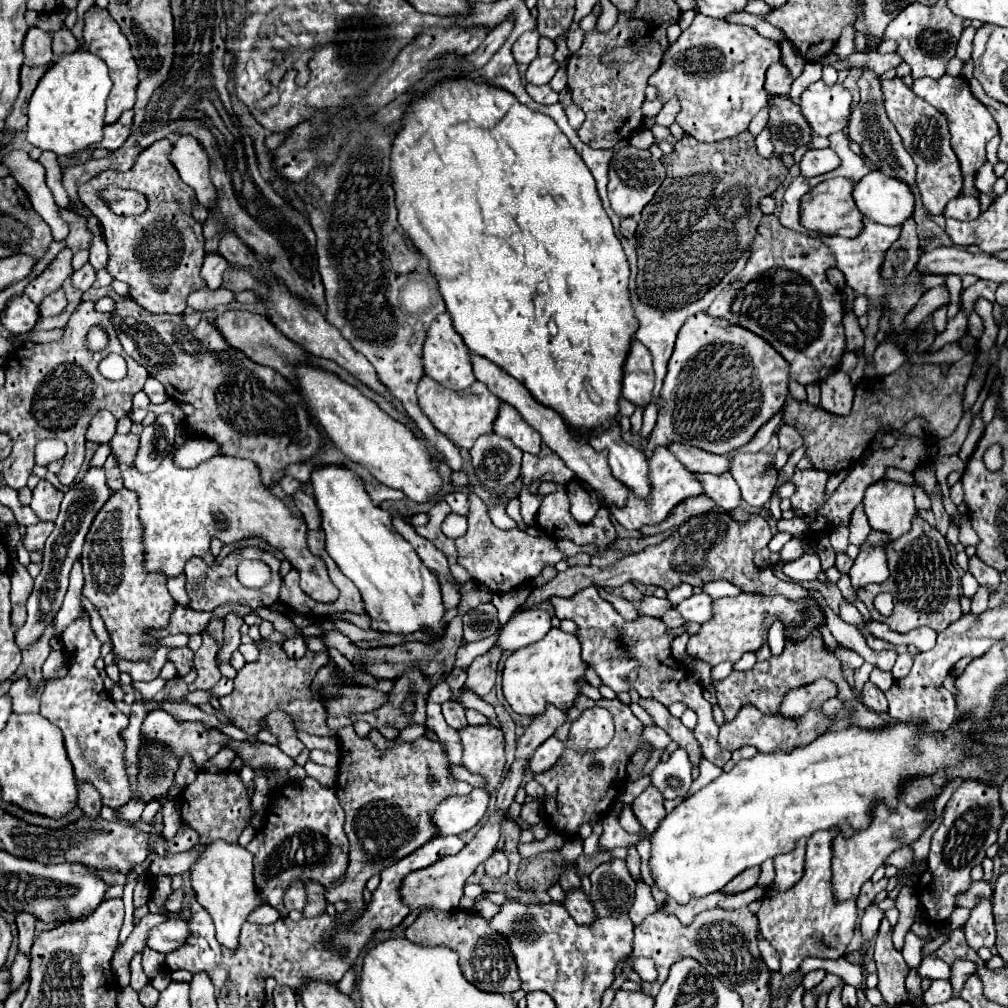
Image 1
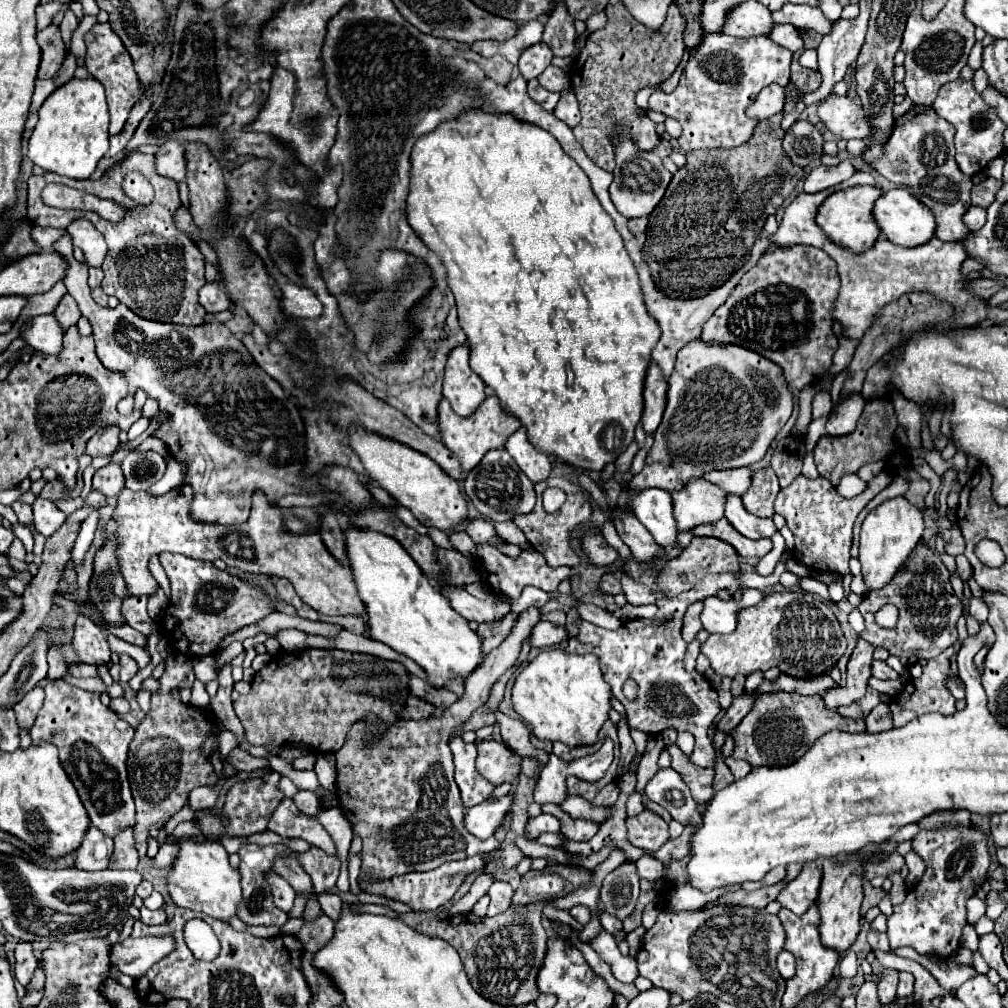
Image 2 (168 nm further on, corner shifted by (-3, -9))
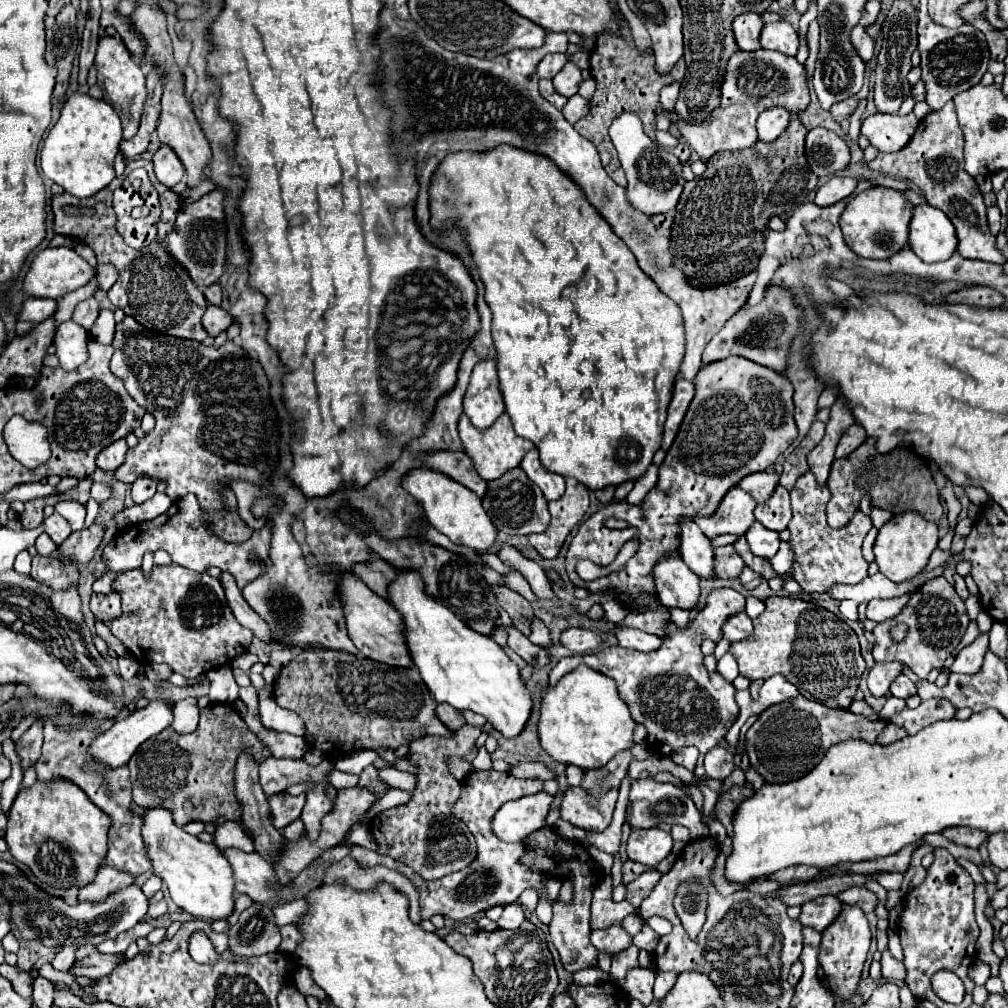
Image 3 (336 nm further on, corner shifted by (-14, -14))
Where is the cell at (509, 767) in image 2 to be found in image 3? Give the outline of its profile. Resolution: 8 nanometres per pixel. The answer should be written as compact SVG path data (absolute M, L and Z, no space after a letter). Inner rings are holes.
M528 761L510 765L508 773L514 775L514 777L518 777L518 779L540 779L540 781L556 777L554 771L550 771L548 767L544 767L544 763L528 763Z

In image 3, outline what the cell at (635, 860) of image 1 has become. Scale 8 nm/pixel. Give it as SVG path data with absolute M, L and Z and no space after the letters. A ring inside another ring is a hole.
M642 919L642 931L632 939L634 941L634 945L638 947L638 949L646 949L648 953L654 953L654 947L658 945L658 935L654 933L654 929Z

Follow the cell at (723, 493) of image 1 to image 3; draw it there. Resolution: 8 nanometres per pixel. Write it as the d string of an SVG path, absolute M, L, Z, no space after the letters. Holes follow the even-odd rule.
M754 521L754 523L750 525L750 529L746 531L744 537L746 537L746 541L748 541L752 553L758 555L758 557L764 557L764 559L772 559L772 557L776 555L778 547L780 547L780 537L778 537L778 533L772 531L772 529L766 529L766 527L764 527L762 523L758 523L758 521Z

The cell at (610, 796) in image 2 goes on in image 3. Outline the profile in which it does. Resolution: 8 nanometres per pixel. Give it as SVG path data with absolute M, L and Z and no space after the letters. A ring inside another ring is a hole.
M568 787L560 803L560 817L586 831L602 831L612 821L618 794L618 789L610 789L600 798L602 803L596 803L596 799L588 797L588 793L582 787Z

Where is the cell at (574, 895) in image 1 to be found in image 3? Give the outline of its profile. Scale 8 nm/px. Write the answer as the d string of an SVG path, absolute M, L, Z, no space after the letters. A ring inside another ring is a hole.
M644 967L628 969L626 981L624 981L624 993L630 999L638 999L640 1003L650 1005L654 1001L654 995L652 995L654 979L656 979L656 973L652 969L644 969Z

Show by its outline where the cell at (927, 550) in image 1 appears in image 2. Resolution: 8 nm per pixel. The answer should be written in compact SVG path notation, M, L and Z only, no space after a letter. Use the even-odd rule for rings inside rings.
M917 546L909 558L907 568L899 572L885 588L871 590L857 610L865 618L865 630L861 632L861 638L873 646L883 646L891 656L897 656L901 664L909 668L919 660L931 660L939 656L957 640L955 624L963 614L963 604L951 588L949 572L943 566L941 556L929 546ZM885 604L893 604L899 610L895 628L881 628L875 622L875 612Z

